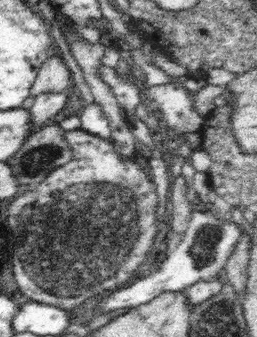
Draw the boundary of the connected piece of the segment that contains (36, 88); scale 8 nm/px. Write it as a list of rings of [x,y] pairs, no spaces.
[[[59,53],[43,62],[34,84],[31,86],[30,94],[34,97],[44,92],[65,92],[72,90],[70,71]]]

